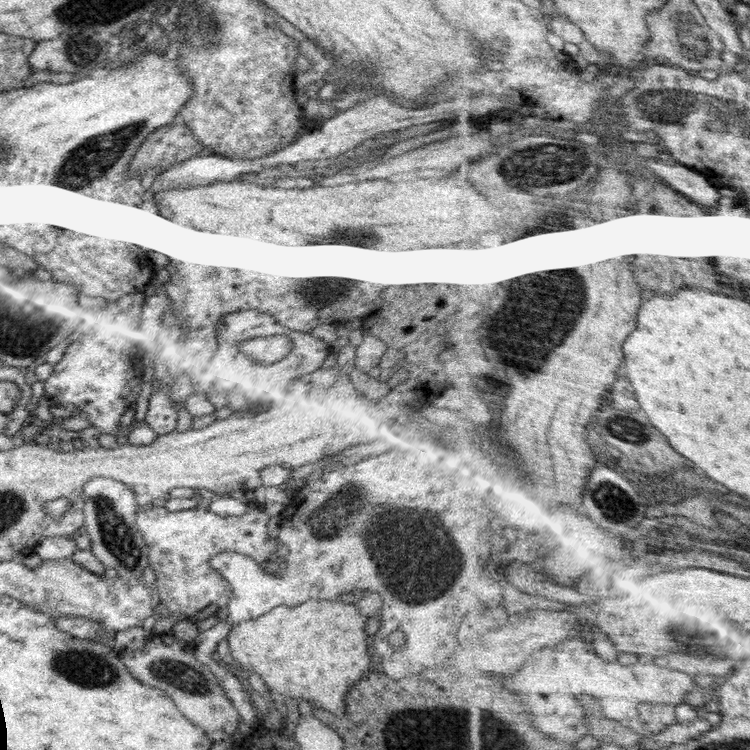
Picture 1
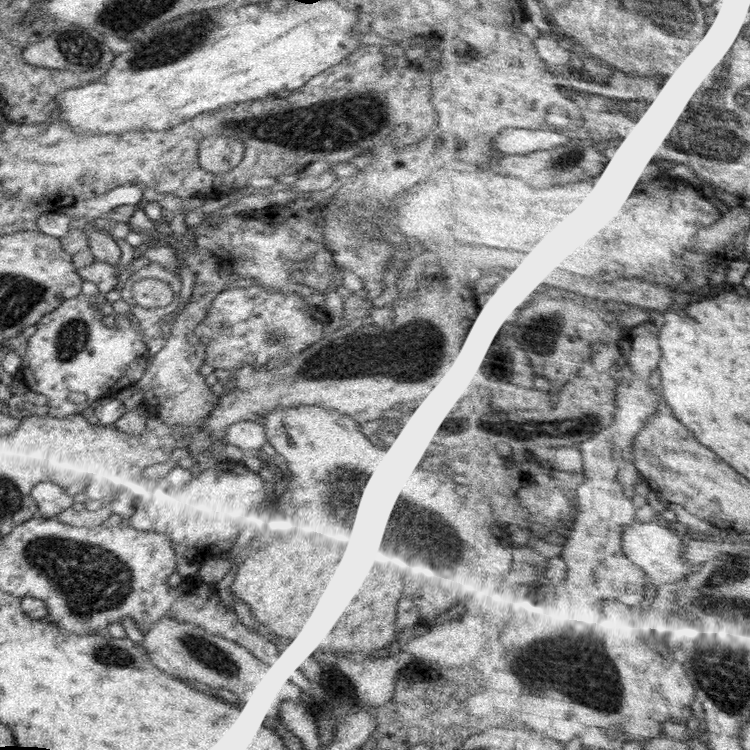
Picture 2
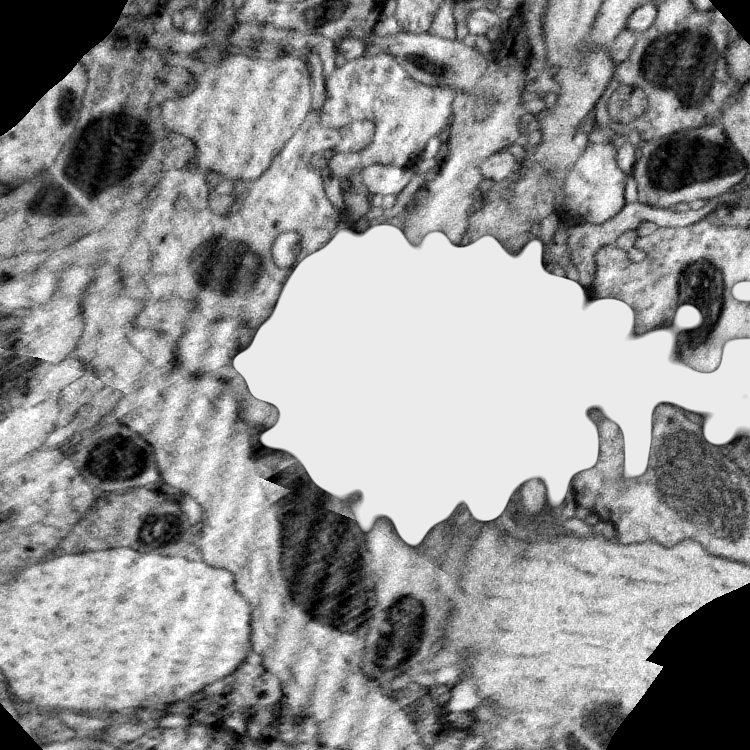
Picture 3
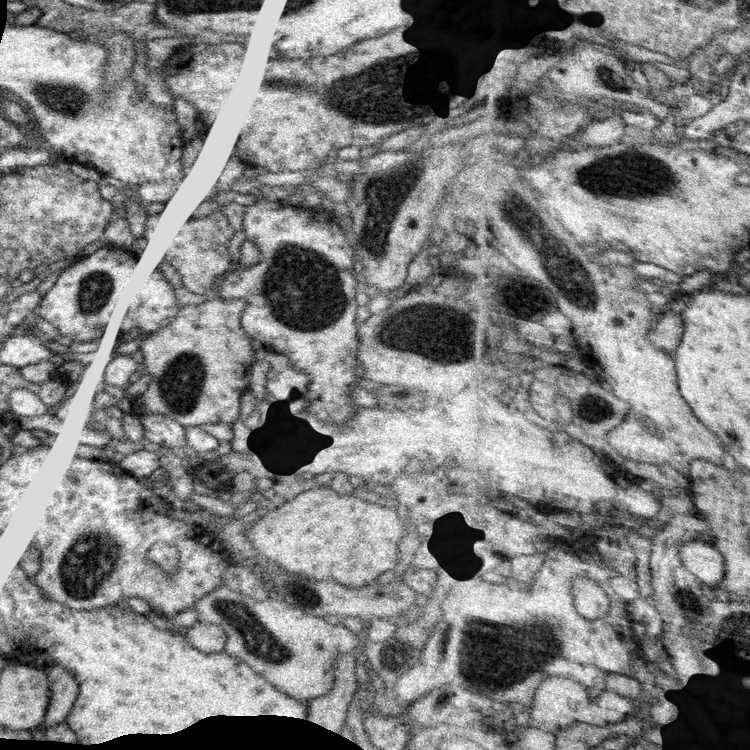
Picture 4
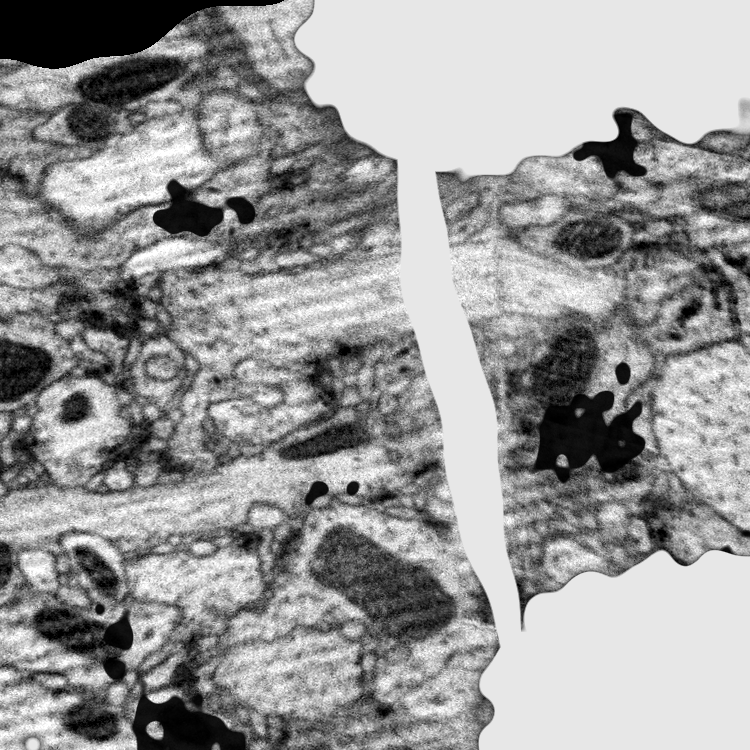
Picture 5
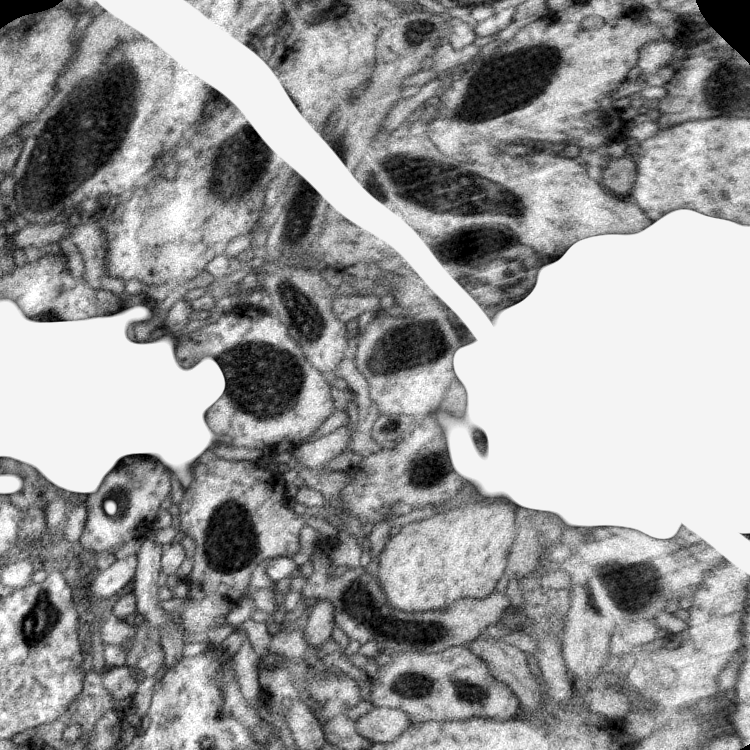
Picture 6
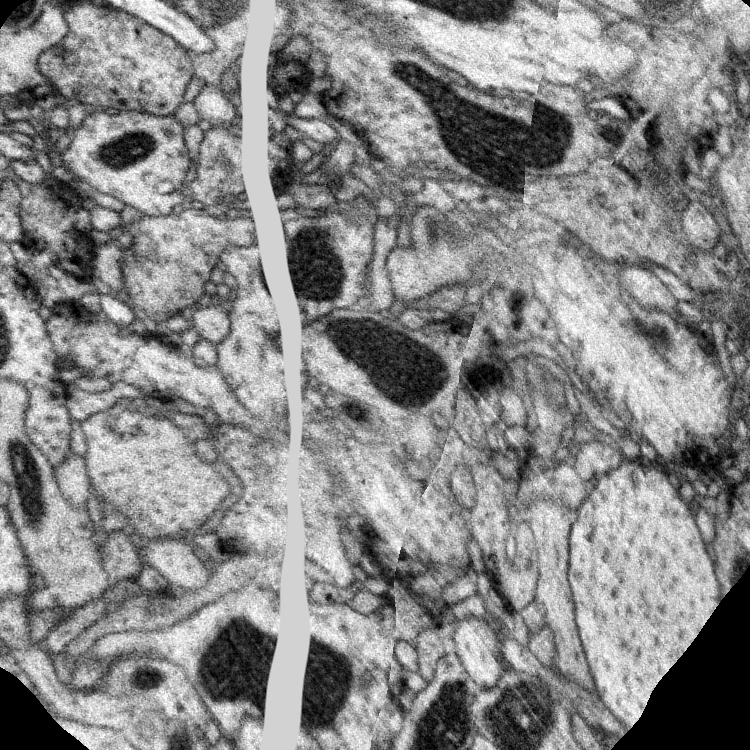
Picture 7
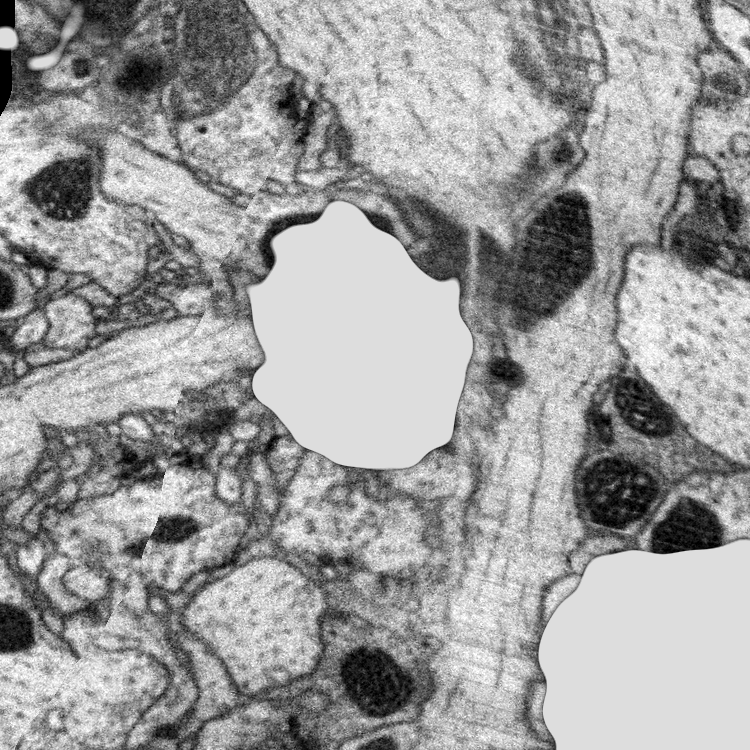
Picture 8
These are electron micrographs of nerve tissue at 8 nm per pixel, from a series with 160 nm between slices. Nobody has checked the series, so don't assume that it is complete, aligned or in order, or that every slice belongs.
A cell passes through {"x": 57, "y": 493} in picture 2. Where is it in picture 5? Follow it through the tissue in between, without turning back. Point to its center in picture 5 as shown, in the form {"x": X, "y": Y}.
{"x": 38, "y": 566}

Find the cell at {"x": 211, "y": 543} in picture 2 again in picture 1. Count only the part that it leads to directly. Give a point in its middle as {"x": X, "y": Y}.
{"x": 179, "y": 544}

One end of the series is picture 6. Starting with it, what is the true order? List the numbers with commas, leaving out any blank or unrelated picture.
6, 4, 7, 2, 5, 1, 3, 8

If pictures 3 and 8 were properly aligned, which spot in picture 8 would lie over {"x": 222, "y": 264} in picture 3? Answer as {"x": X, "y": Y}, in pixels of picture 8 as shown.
{"x": 394, "y": 524}

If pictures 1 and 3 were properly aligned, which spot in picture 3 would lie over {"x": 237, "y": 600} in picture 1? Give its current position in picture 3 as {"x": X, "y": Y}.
{"x": 328, "y": 117}

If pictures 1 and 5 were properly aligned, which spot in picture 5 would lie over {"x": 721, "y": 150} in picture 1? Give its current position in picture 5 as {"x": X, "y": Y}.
{"x": 742, "y": 235}

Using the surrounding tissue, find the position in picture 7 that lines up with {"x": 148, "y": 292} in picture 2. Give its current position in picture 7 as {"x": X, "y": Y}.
{"x": 218, "y": 160}

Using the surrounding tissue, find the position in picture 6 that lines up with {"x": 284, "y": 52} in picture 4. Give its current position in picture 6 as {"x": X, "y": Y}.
{"x": 121, "y": 206}

